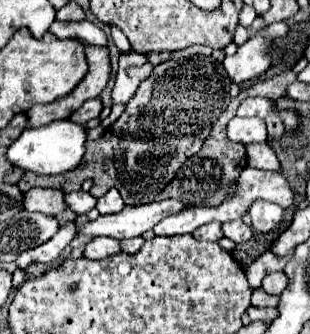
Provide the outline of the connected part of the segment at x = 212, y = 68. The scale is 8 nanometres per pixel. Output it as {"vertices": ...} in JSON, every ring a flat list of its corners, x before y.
{"vertices":[[190,56,182,58,182,62,162,62,154,66,152,76,140,84,122,116,106,128,98,140,86,142,86,154,78,168,60,176,38,176,26,172,18,182,18,188,28,192,36,186,44,186,70,192,80,190,84,180,92,180,92,194,96,198,104,196,110,188,116,188,130,206,154,202,178,168,188,160,188,148,200,140,206,130,210,130,210,124,218,120,228,102,230,78,222,64,212,56]]}

